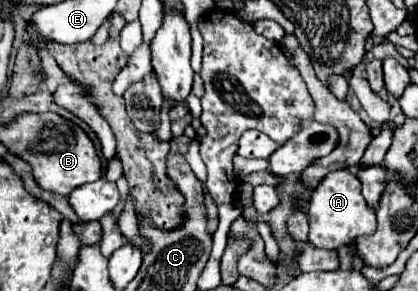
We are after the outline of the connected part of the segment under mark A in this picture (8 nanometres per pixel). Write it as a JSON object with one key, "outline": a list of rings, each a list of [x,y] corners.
{"outline":[[[348,169],[328,173],[318,189],[312,193],[308,205],[308,221],[310,221],[310,243],[322,249],[338,249],[348,245],[352,239],[360,235],[374,233],[376,227],[376,209],[372,209],[360,193],[360,181]]]}

